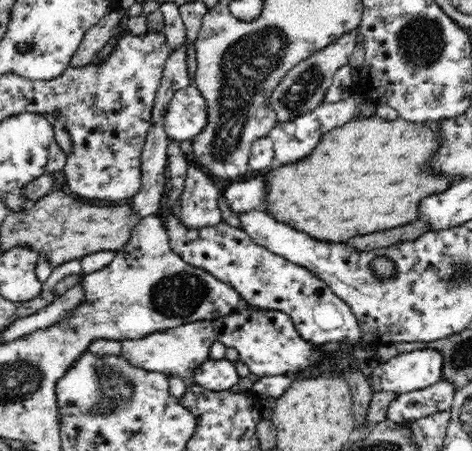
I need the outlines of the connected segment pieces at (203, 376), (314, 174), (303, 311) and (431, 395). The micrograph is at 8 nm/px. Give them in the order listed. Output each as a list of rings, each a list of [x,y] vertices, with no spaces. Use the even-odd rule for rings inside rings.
[[[226,359],[208,360],[196,367],[193,372],[193,382],[204,389],[221,392],[229,390],[239,380],[234,362]]]
[[[370,116],[365,118],[358,118],[358,120],[352,120],[348,124],[340,126],[340,128],[334,128],[326,132],[320,139],[320,142],[316,144],[316,148],[310,152],[310,156],[306,156],[304,160],[298,160],[296,164],[284,164],[274,165],[270,170],[265,172],[264,177],[268,181],[268,192],[266,192],[266,201],[263,205],[263,209],[274,216],[274,219],[278,222],[284,222],[288,226],[292,226],[294,230],[302,230],[306,234],[310,234],[312,238],[318,238],[322,241],[330,242],[342,242],[348,241],[353,236],[364,236],[372,234],[376,231],[383,231],[386,229],[393,229],[397,226],[404,226],[410,222],[418,219],[418,204],[424,196],[432,196],[432,194],[438,194],[438,192],[444,192],[452,186],[454,178],[452,176],[440,176],[436,174],[432,168],[430,168],[430,158],[434,156],[434,152],[438,152],[438,138],[440,138],[440,132],[438,128],[433,128],[434,122],[424,121],[423,123],[408,122],[403,118],[397,117],[394,120],[387,120],[381,117]]]
[[[169,139],[167,153],[169,195],[166,203],[169,213],[163,217],[163,223],[169,233],[173,251],[181,256],[182,261],[206,269],[216,279],[232,285],[242,295],[242,300],[250,303],[252,308],[286,313],[292,317],[297,332],[307,342],[320,346],[342,342],[352,346],[365,343],[374,345],[370,339],[364,341],[352,309],[310,270],[256,244],[246,231],[232,227],[223,220],[217,225],[202,228],[185,226],[180,221],[178,210],[181,208],[185,173],[191,159],[180,149],[180,142],[174,139]]]
[[[440,379],[428,388],[400,394],[388,406],[386,418],[402,425],[413,420],[426,418],[435,412],[450,411],[456,392],[455,386]]]

